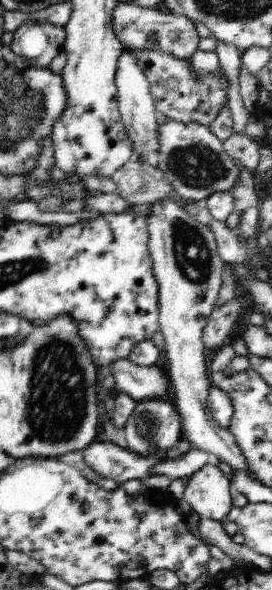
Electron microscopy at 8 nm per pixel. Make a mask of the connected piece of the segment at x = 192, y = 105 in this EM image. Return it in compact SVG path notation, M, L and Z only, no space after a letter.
M160 50L134 52L134 54L139 66L143 68L146 80L150 84L150 93L156 106L156 112L182 123L196 122L207 128L210 127L210 124L214 121L214 117L218 115L220 107L224 105L224 99L226 99L224 91L220 89L218 75L214 74L210 75L210 77L204 77L204 80L201 77L195 77L193 71L189 69L185 58L177 58L170 54L162 53Z

